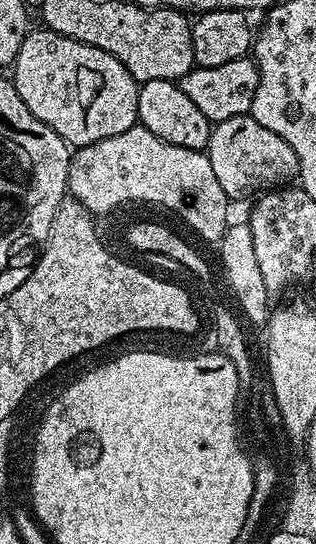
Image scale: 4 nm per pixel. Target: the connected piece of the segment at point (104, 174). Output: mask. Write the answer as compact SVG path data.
M140 124L120 132L120 136L77 147L70 160L66 184L69 197L94 216L116 209L121 202L155 202L179 214L204 241L213 244L221 243L228 225L228 199L216 181L216 172L212 172L210 157L201 150L176 148L176 144L152 136Z

